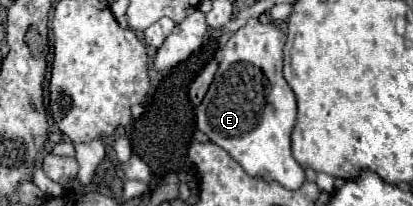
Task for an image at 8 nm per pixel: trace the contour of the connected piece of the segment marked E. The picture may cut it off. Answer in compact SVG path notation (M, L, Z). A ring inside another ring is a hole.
M249 19L247 25L237 29L223 49L219 71L197 109L197 129L203 131L211 143L223 147L251 177L275 181L285 189L299 189L305 183L303 167L291 155L291 131L297 117L297 103L291 87L283 79L283 45L285 33L275 23L261 23Z

